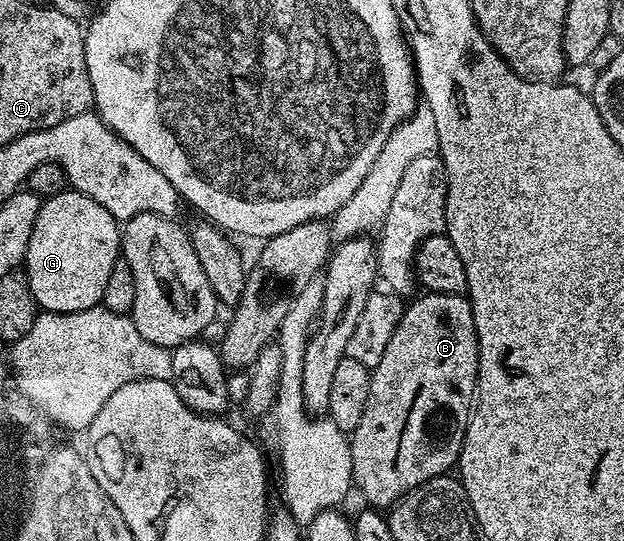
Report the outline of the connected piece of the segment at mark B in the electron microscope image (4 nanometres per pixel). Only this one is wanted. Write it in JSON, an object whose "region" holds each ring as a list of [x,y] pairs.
{"region":[[[423,292],[415,296],[402,310],[402,318],[392,331],[392,340],[388,342],[388,351],[384,351],[384,356],[380,363],[370,375],[370,390],[368,391],[368,403],[364,403],[364,415],[360,415],[360,423],[354,429],[350,437],[350,454],[352,455],[352,471],[354,472],[354,485],[362,492],[362,497],[366,500],[367,506],[379,511],[389,510],[408,491],[412,491],[418,485],[423,485],[426,481],[431,481],[437,477],[449,474],[457,466],[458,456],[464,443],[466,428],[470,422],[470,414],[473,410],[478,391],[478,336],[474,326],[474,316],[469,300],[465,296],[456,293],[432,293]]]}

